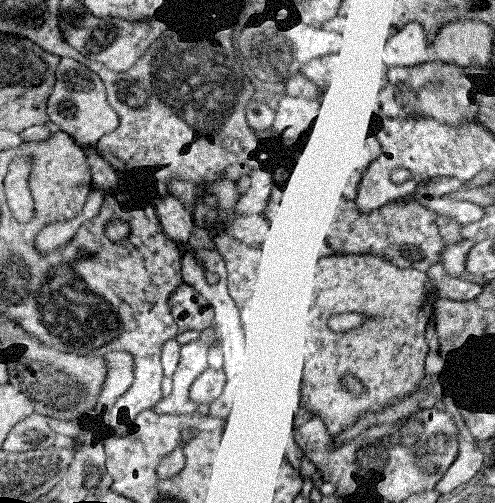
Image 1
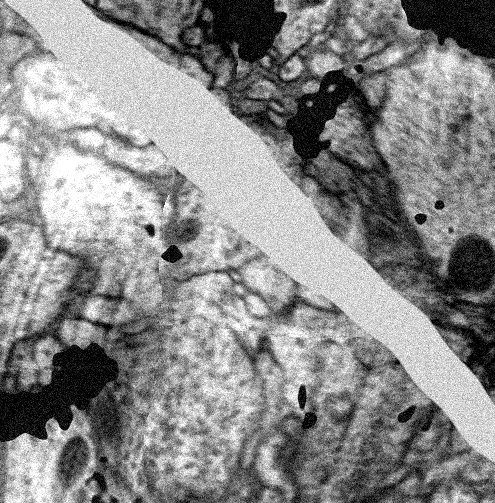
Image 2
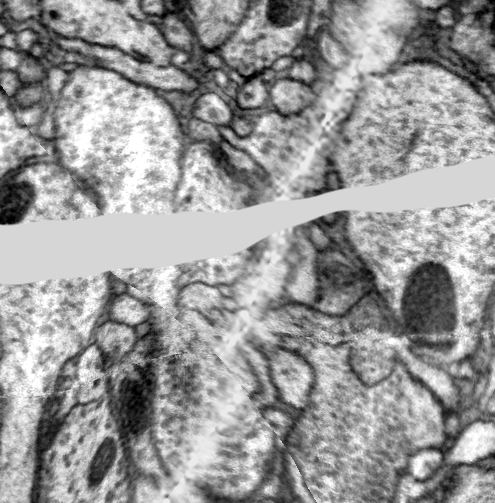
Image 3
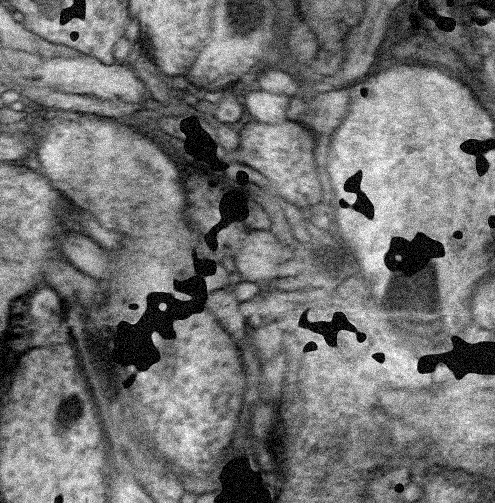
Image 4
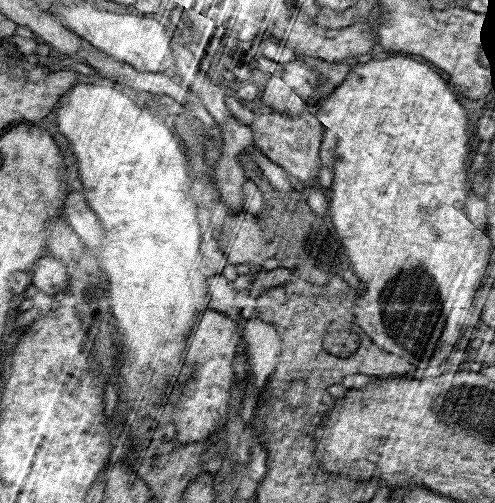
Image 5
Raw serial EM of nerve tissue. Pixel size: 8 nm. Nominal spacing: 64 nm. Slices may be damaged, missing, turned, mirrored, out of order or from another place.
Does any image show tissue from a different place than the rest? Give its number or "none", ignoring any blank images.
1

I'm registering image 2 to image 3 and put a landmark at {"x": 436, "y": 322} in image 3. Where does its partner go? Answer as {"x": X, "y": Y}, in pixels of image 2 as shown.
{"x": 478, "y": 288}

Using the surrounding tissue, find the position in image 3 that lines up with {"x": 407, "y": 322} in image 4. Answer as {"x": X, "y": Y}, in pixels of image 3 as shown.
{"x": 426, "y": 346}

